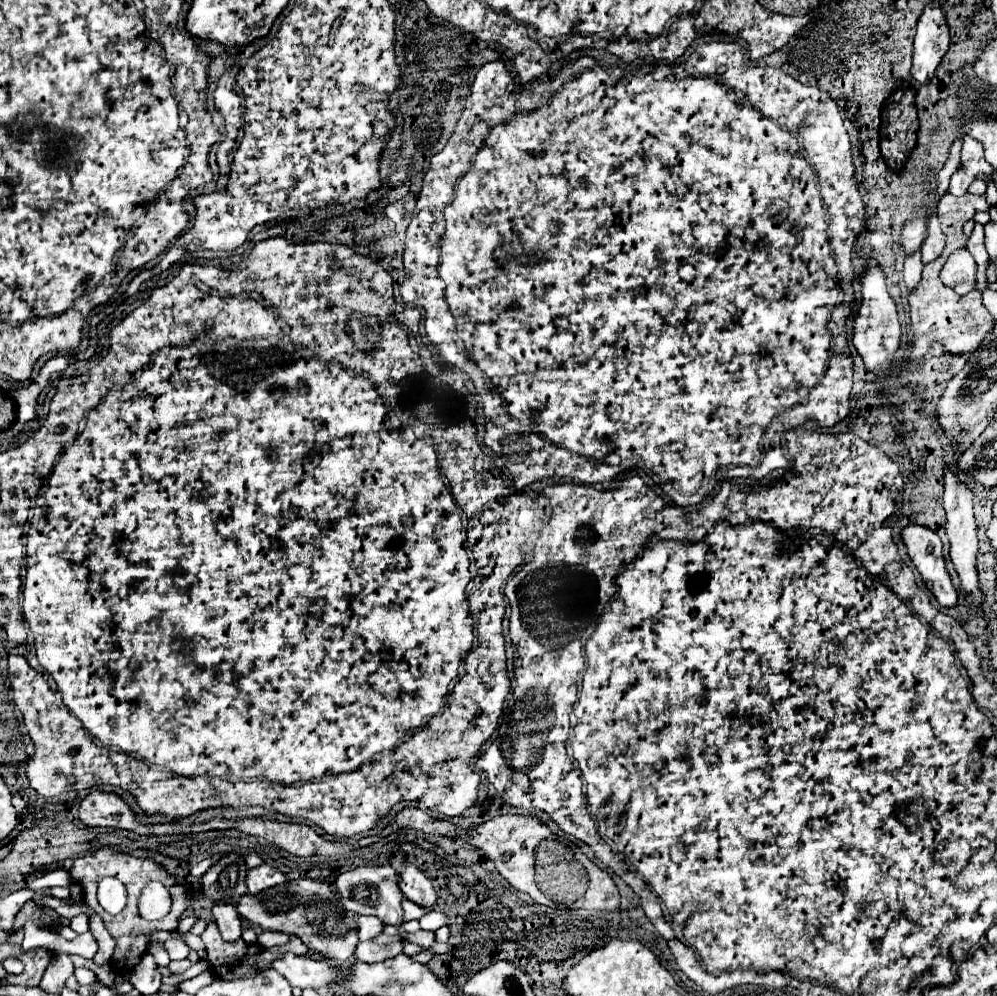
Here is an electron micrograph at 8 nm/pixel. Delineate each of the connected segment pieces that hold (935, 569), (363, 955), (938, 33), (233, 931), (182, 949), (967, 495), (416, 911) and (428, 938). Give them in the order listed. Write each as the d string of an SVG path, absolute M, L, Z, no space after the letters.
M907 525L901 531L901 537L907 545L907 553L921 573L923 581L927 583L929 591L935 595L939 605L955 607L957 605L957 591L951 583L951 575L945 569L943 557L943 543L937 533L921 525Z
M379 935L369 941L361 941L355 949L355 959L363 963L379 963L385 959L391 959L401 953L401 937L389 937L389 935Z
M927 5L915 35L911 77L919 85L929 85L937 65L949 49L949 27L939 5Z
M213 903L211 907L213 919L225 941L235 941L241 937L241 919L233 905L229 903Z
M180 937L165 941L164 947L167 949L167 953L169 953L171 959L186 959L191 950Z
M949 469L945 473L945 495L943 505L947 511L947 535L951 541L951 561L955 571L959 573L961 585L967 591L969 603L975 607L981 603L979 583L977 583L977 569L975 569L975 553L977 553L977 533L975 533L975 519L973 519L973 491L959 479L959 471Z
M403 899L402 901L402 908L403 908L403 920L404 921L412 921L412 920L419 920L427 911L425 909L421 909L419 905L413 905L413 903L409 903L407 899Z
M417 931L417 933L409 933L405 939L411 943L417 943L421 947L429 947L435 941L435 933L433 931Z

